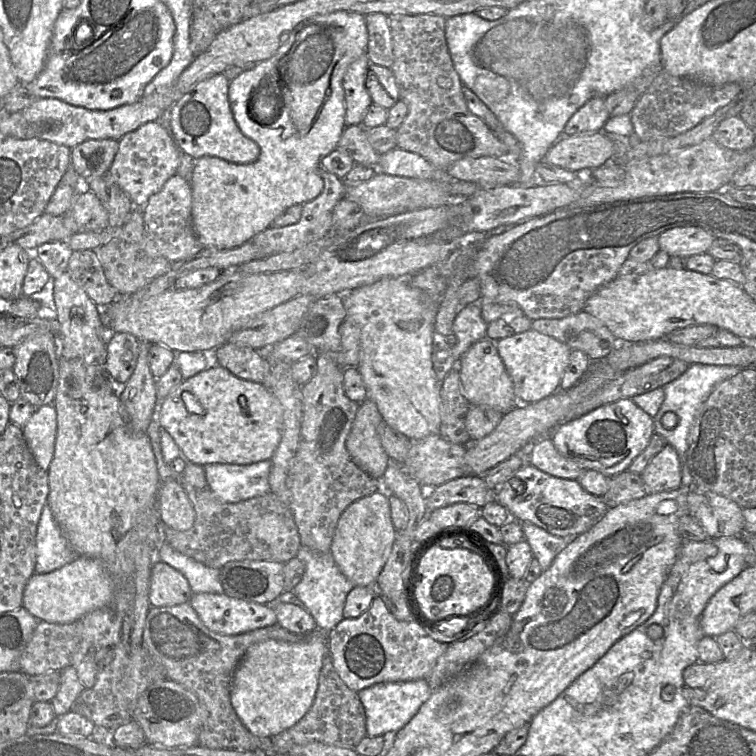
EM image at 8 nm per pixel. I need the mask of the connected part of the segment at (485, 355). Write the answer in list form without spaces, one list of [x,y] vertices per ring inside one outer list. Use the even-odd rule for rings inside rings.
[[[486,337],[472,344],[457,365],[463,395],[470,405],[484,405],[505,414],[519,405],[513,382],[498,355],[496,341]]]

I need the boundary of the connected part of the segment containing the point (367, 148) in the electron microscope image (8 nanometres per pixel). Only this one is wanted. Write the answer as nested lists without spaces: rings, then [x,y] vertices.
[[[362,125],[346,126],[337,148],[349,155],[355,164],[378,168],[380,155],[370,145],[367,130]]]

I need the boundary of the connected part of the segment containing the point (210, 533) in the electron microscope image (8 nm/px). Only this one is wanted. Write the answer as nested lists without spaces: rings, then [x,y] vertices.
[[[186,461],[184,470],[178,475],[180,475],[180,483],[193,506],[195,521],[187,531],[177,531],[162,526],[162,540],[174,550],[205,566],[216,569],[233,561],[253,560],[286,563],[296,557],[301,544],[294,515],[290,508],[274,494],[269,492],[238,503],[226,503],[221,501],[209,488],[203,466]]]

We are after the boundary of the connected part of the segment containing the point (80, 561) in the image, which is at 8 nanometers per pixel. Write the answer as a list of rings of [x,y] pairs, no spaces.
[[[75,556],[71,562],[52,572],[34,573],[25,585],[22,607],[38,620],[65,624],[107,606],[113,594],[114,581],[106,564],[98,558]]]

